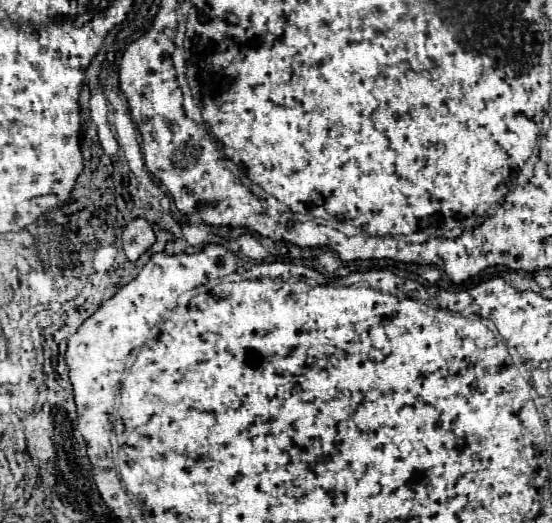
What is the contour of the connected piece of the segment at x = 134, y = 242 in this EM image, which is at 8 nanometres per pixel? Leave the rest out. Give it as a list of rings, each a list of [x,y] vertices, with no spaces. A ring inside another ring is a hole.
[[[144,219],[130,221],[122,231],[122,245],[128,261],[136,261],[142,253],[146,253],[154,245],[154,231]]]

